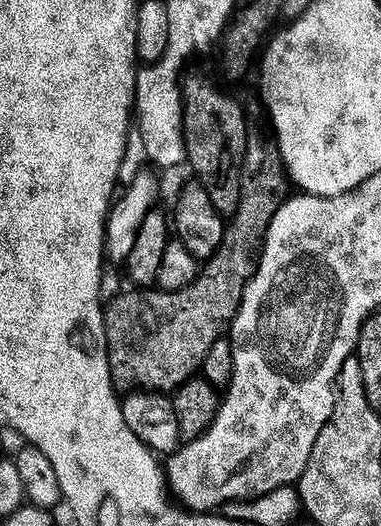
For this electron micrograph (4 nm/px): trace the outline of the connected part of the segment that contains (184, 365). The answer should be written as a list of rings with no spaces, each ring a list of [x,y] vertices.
[[[254,129],[246,132],[246,150],[242,152],[242,165],[238,168],[238,208],[233,211],[225,220],[226,228],[222,234],[222,244],[216,249],[216,253],[211,259],[205,260],[201,264],[199,273],[192,282],[186,286],[176,289],[175,291],[164,291],[161,289],[130,289],[125,293],[121,293],[111,303],[105,304],[104,318],[106,320],[106,352],[108,353],[108,361],[110,362],[110,379],[114,382],[115,388],[123,389],[141,389],[143,391],[161,391],[163,393],[172,393],[184,381],[195,378],[196,372],[201,368],[204,361],[204,353],[208,353],[208,349],[212,349],[212,345],[218,339],[223,338],[230,330],[230,323],[236,317],[238,306],[242,300],[242,294],[246,288],[246,282],[250,280],[251,274],[258,262],[258,256],[262,249],[262,243],[266,239],[266,230],[272,221],[272,217],[276,213],[276,209],[280,209],[280,205],[288,198],[288,176],[282,165],[282,156],[279,155],[277,146],[266,144],[266,139],[260,132]]]

